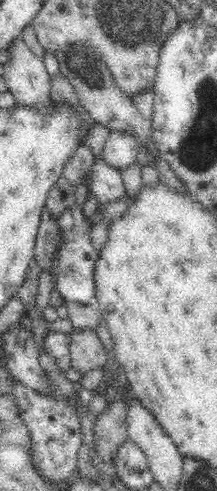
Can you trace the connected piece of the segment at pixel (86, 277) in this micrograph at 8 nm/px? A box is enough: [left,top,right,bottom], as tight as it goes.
[42,205,100,305]

